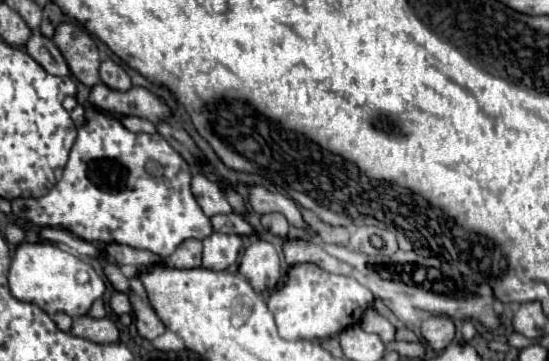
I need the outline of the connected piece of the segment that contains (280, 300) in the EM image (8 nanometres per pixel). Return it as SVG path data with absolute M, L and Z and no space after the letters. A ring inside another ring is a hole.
M303 263L289 269L289 281L281 289L271 291L267 307L275 317L279 335L283 339L293 341L293 339L325 339L337 335L345 327L359 323L361 315L367 311L371 301L373 293L355 279L321 271L313 263Z

